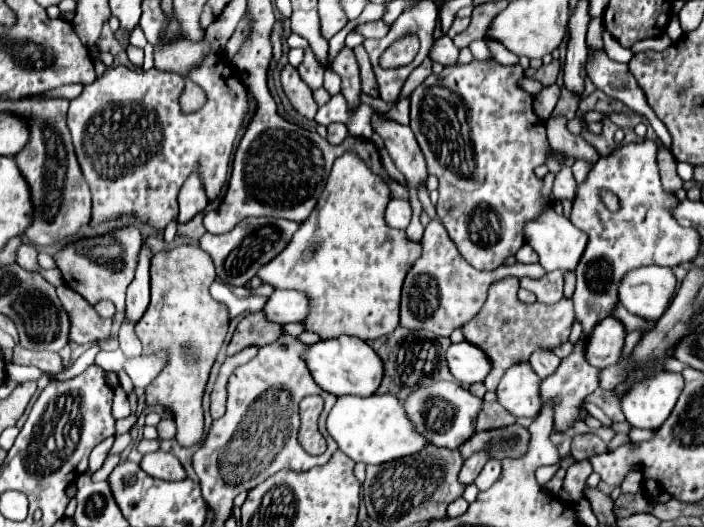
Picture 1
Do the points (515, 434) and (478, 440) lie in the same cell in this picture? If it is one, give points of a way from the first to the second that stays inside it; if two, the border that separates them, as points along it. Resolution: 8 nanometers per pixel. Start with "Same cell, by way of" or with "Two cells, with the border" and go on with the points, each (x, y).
Same cell, by way of (497, 435)

